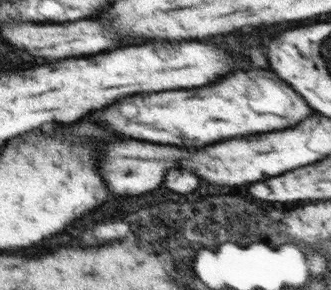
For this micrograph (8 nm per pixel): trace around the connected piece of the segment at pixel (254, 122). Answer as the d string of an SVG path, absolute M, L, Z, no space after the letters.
M236 71L218 83L188 89L188 91L162 91L150 95L134 95L112 103L102 111L94 111L88 119L106 125L118 135L178 147L204 147L234 135L252 135L280 131L298 125L314 111L306 101L294 93L288 83L280 81L270 71Z

